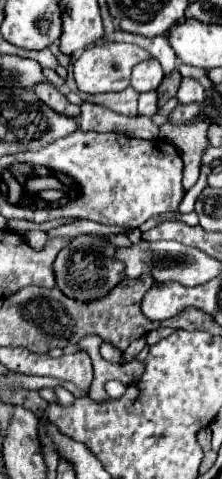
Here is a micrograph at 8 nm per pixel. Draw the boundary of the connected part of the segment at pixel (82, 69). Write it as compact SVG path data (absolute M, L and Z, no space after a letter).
M98 42L98 44L88 44L86 50L80 54L80 58L74 62L74 78L76 84L82 92L98 94L98 92L120 92L128 86L130 82L130 72L132 68L148 60L150 54L136 46L136 44L126 44L126 42Z

